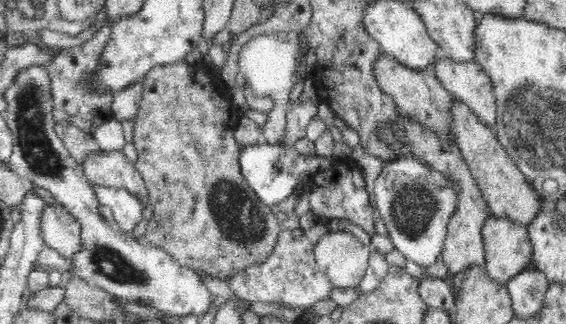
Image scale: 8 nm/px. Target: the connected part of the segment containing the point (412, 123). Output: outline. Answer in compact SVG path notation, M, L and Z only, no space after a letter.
M403 112L401 114L403 115L400 116L400 120L380 124L380 127L375 128L375 134L379 136L379 140L383 140L383 143L387 144L387 148L391 148L393 152L392 159L398 160L398 158L404 156L414 156L416 160L422 161L433 172L443 173L443 176L450 178L454 182L454 187L458 190L459 199L457 200L455 211L447 222L447 237L442 255L449 272L456 274L466 267L484 266L485 251L481 228L483 227L484 219L487 218L490 212L461 152L456 148L455 143L450 143L448 139L440 138L440 135L436 134L436 131L432 131L430 127L418 123Z

